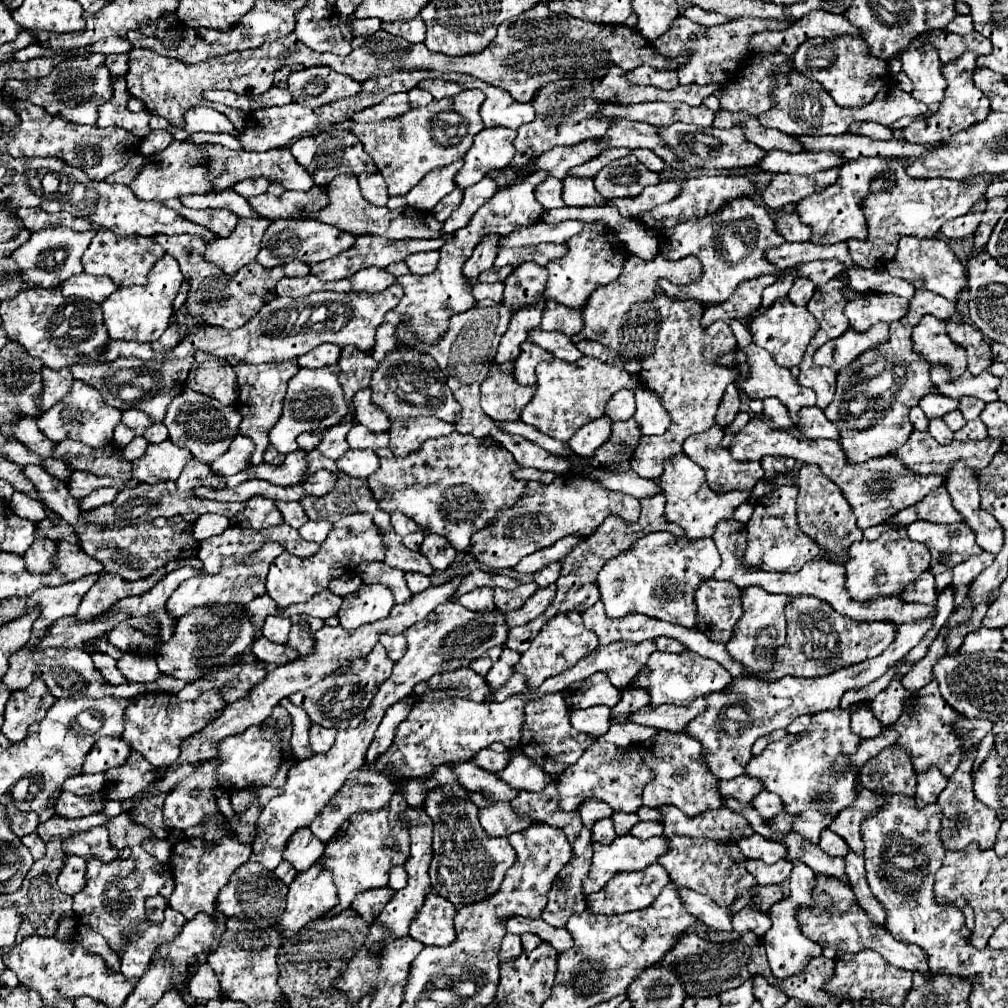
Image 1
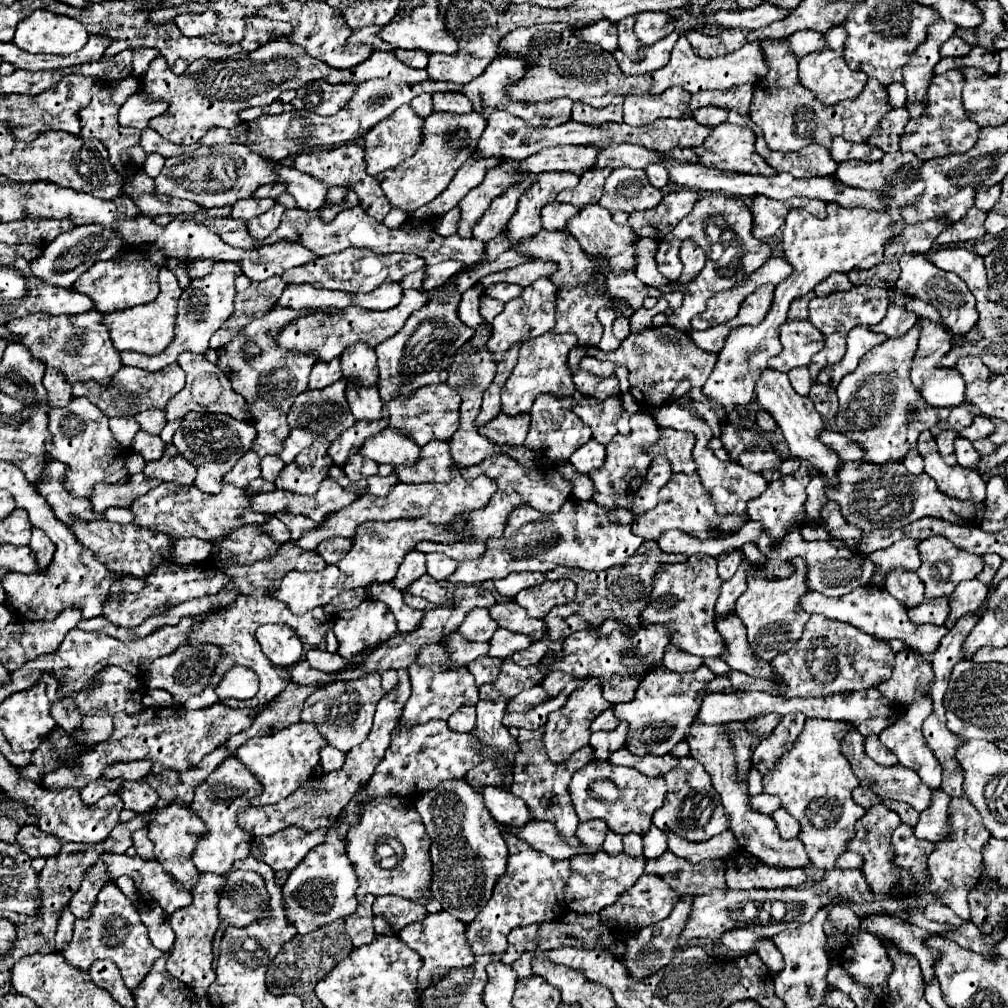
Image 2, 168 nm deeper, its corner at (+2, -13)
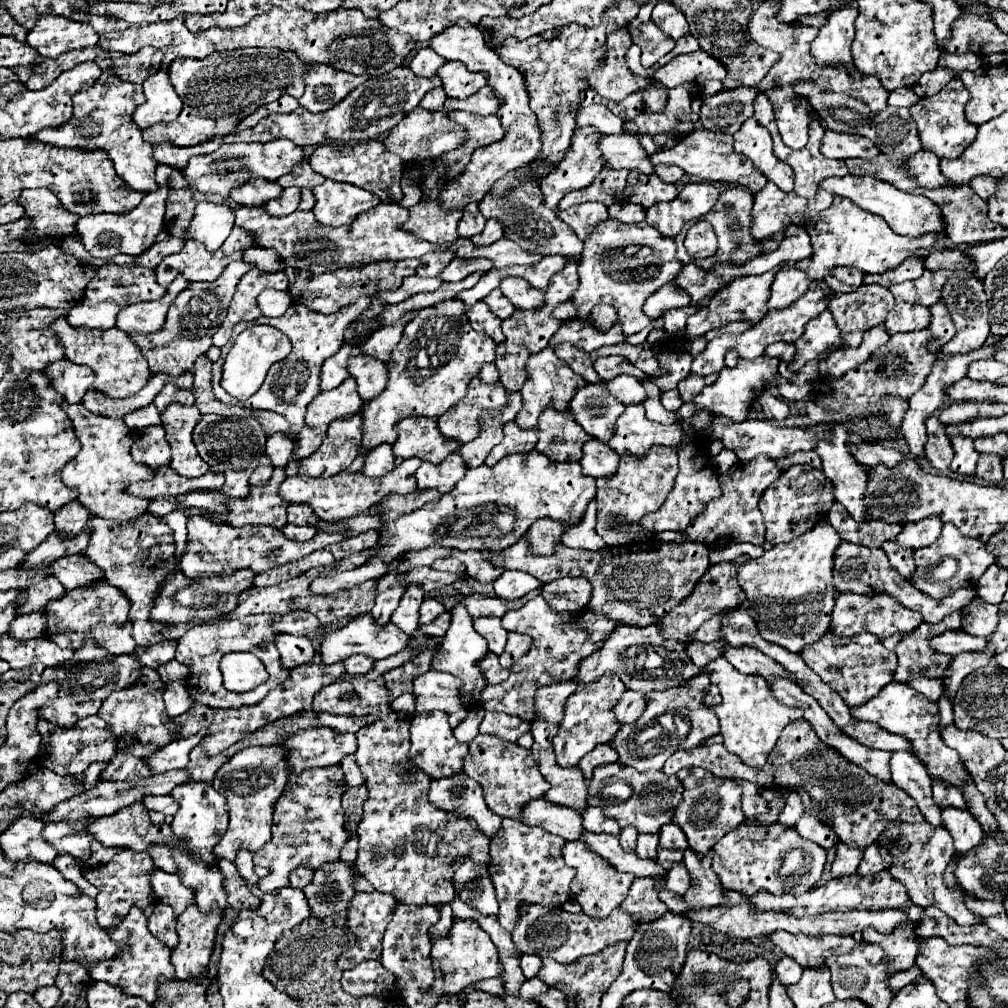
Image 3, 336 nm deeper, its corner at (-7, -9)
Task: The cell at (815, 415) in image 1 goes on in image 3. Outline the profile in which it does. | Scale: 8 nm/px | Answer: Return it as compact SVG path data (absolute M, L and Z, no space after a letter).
M865 443L865 447L857 447L857 451L853 453L853 457L863 463L865 467L873 467L873 465L887 465L893 467L899 461L905 459L905 455L889 445L881 445L881 443Z

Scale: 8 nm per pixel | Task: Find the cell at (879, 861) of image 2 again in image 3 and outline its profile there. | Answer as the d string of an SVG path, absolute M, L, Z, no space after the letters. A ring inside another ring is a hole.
M889 823L885 832L879 837L878 844L889 848L889 853L893 855L893 863L889 865L889 875L893 875L893 879L905 885L905 889L909 891L911 903L921 905L921 907L937 907L945 915L949 915L953 921L957 921L959 925L973 925L981 921L965 907L961 891L947 889L943 885L941 875L955 853L953 839L943 827L933 827L929 823L921 823L921 825ZM888 845L891 847L887 847Z

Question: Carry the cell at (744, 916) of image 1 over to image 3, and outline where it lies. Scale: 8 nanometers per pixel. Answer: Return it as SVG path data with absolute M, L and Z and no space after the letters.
M781 957L775 965L775 975L777 975L777 979L781 979L783 985L797 983L801 979L801 973L803 973L803 967L789 957Z

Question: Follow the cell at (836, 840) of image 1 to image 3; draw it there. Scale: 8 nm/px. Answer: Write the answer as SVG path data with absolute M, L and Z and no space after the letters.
M869 845L865 847L863 851L863 859L857 867L857 873L859 875L873 875L877 871L883 871L891 865L891 855L885 847L879 847L879 845Z

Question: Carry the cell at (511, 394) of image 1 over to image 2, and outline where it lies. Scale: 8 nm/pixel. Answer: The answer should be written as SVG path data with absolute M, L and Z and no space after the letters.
M500 415L492 419L492 423L480 427L480 433L490 439L494 445L508 445L508 447L520 447L526 439L530 427L528 415L520 415L520 419L508 419L508 415Z

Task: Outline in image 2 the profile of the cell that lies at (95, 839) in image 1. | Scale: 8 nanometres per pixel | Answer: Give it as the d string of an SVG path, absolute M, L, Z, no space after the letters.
M102 855L102 859L106 861L108 873L114 879L120 875L132 877L140 897L150 905L162 907L168 915L192 903L192 895L188 891L180 891L158 861L146 861L138 855Z

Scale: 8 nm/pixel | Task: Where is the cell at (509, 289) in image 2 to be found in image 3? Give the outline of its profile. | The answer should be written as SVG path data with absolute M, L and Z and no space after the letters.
M507 277L505 281L501 281L499 289L519 309L541 307L541 303L545 301L545 291L535 289L533 285L529 285L525 279L519 277Z

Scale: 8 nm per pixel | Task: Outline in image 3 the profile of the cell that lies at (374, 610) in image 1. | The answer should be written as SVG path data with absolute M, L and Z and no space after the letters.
M363 613L359 617L355 617L351 623L347 623L343 629L327 633L321 641L321 659L323 663L339 663L343 659L347 659L349 655L369 655L371 659L385 659L389 655L395 655L397 651L405 649L409 645L409 635L401 633L401 629L395 623L387 623L385 627L377 627L377 623L373 623L373 615L371 613Z

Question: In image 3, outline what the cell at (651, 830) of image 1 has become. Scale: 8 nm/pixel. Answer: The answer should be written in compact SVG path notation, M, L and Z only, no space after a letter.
M667 823L665 827L661 827L659 837L661 837L659 839L661 847L667 847L667 849L685 849L685 847L689 847L685 843L685 833L681 833L681 829L675 823Z

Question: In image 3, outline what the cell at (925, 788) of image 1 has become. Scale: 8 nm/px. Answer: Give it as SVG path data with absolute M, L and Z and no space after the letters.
M945 807L941 811L943 827L953 835L957 851L969 851L983 841L981 825L969 815L969 811L959 811L957 807Z

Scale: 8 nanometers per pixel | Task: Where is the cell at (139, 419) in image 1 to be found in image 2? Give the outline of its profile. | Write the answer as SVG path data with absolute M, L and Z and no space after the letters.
M152 407L152 409L142 411L142 413L136 415L134 419L140 421L142 431L148 431L148 433L152 433L152 435L160 435L160 431L162 431L164 425L166 425L166 411Z

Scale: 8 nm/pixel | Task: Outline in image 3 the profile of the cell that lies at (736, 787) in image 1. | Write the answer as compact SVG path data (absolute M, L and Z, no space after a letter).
M789 791L789 795L785 797L785 807L781 809L777 823L785 825L785 827L793 827L801 815L803 815L803 805L801 805L799 795L795 791Z

